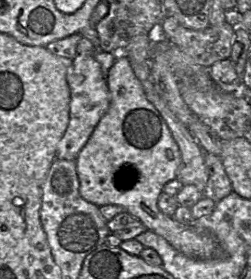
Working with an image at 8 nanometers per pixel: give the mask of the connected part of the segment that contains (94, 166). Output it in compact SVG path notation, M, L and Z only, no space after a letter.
M126 56L115 58L105 80L110 94L109 106L75 159L80 196L98 208L105 205L121 207L147 230L164 238L176 251L187 257L210 260L220 256L220 247L211 234L198 231L191 224L179 223L158 209L157 201L163 186L177 177L180 151L167 124L146 98Z

